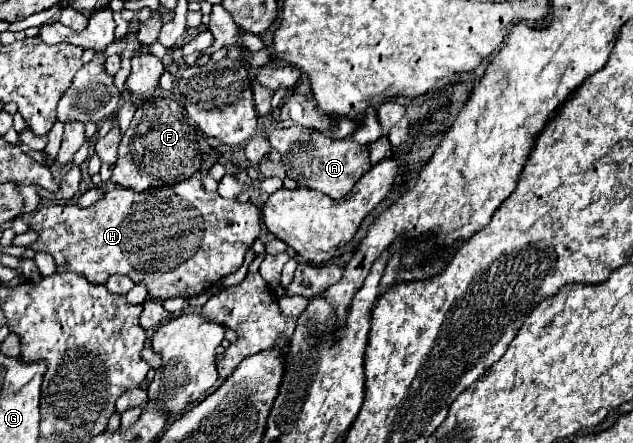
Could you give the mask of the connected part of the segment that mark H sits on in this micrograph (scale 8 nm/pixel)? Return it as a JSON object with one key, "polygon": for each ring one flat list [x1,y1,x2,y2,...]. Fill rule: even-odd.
{"polygon":[[192,175,182,183,142,193,116,187,86,209,74,203,46,205,32,215,30,229,38,233,30,249,52,255,58,271,82,273,92,283,106,283,110,275,120,273,128,275,134,283,146,285,152,299,190,299,242,265,246,251,260,237,260,209,252,201,242,203,238,199,224,199,216,191,206,191,200,175]]}

